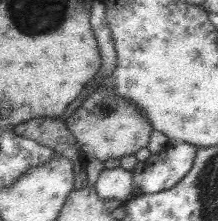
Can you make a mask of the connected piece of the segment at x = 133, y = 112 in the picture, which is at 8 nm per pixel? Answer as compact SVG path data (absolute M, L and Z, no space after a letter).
M97 89L93 95L85 98L83 103L73 111L64 123L66 128L73 134L79 149L82 149L86 157L95 157L103 163L108 157L120 159L123 155L133 155L138 149L146 147L149 143L150 133L153 127L149 121L146 121L144 115L135 107L131 100L115 95L115 91L111 89Z

